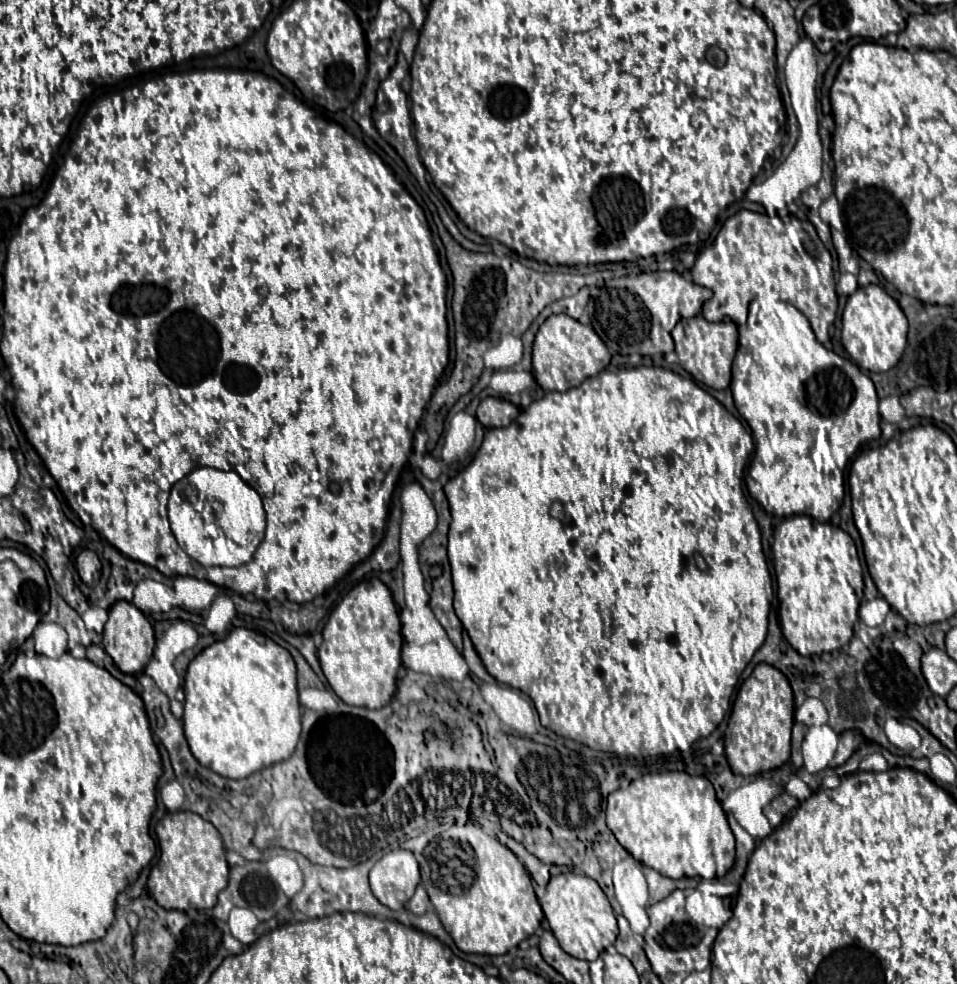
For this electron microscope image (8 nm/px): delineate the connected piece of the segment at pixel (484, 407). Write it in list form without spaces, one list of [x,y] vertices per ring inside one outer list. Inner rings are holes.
[[[489,396],[481,400],[477,408],[477,420],[485,428],[501,428],[501,426],[509,426],[517,418],[517,412],[519,410],[513,402]]]

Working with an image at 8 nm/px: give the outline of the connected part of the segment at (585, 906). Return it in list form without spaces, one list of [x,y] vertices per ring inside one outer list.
[[[573,872],[551,876],[547,890],[540,899],[540,905],[561,948],[565,948],[565,952],[581,960],[589,962],[596,960],[599,952],[611,946],[619,934],[617,920],[607,896],[599,888],[599,884],[589,876]]]

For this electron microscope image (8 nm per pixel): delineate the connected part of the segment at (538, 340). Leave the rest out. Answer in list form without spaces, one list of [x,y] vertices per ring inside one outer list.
[[[567,314],[549,316],[535,336],[533,374],[539,386],[545,390],[565,392],[573,386],[579,386],[585,378],[605,370],[609,366],[609,360],[609,350],[605,342],[597,336],[597,332],[591,326],[585,326]]]

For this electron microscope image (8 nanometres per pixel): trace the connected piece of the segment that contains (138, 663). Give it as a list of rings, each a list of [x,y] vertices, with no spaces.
[[[117,602],[109,608],[109,620],[103,630],[103,648],[113,658],[117,668],[125,674],[143,672],[147,662],[153,656],[155,648],[155,634],[149,618],[131,602]]]

